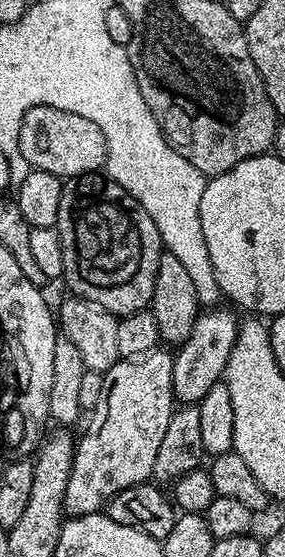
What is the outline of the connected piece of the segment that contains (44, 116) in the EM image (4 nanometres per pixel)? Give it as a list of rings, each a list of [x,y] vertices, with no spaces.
[[[36,105],[28,109],[21,121],[19,148],[28,168],[60,177],[87,177],[104,166],[109,158],[105,133],[89,117],[77,117],[65,109]]]

